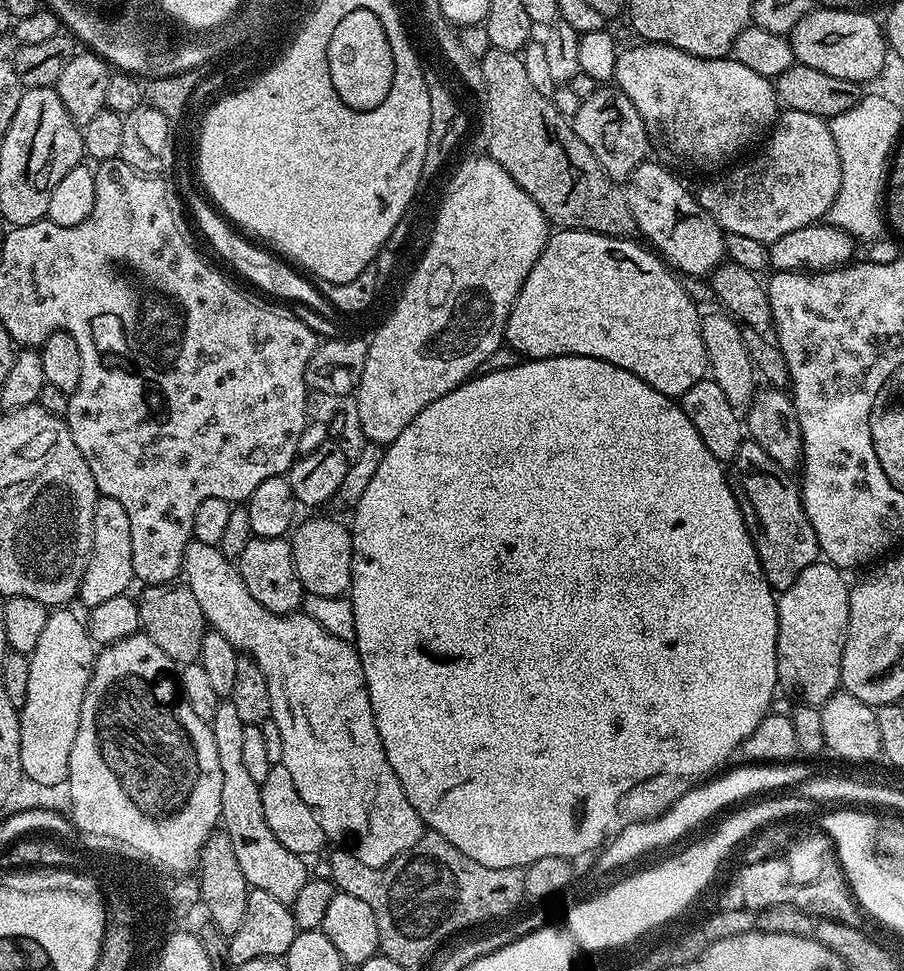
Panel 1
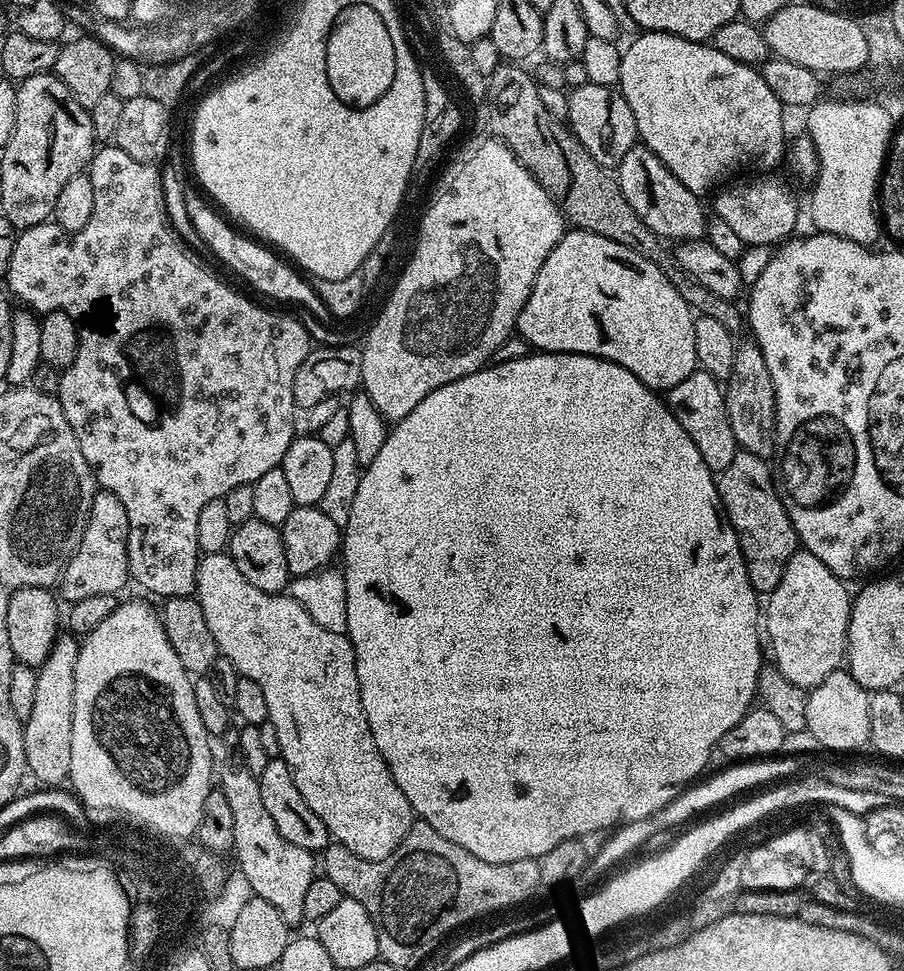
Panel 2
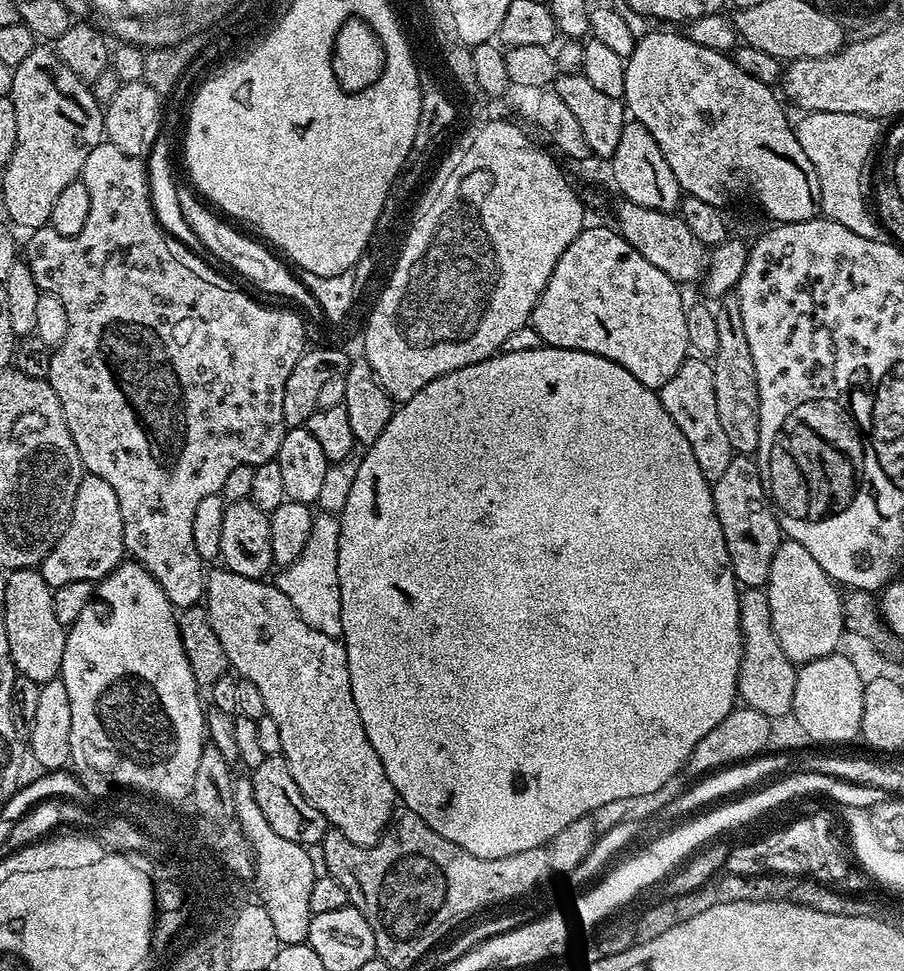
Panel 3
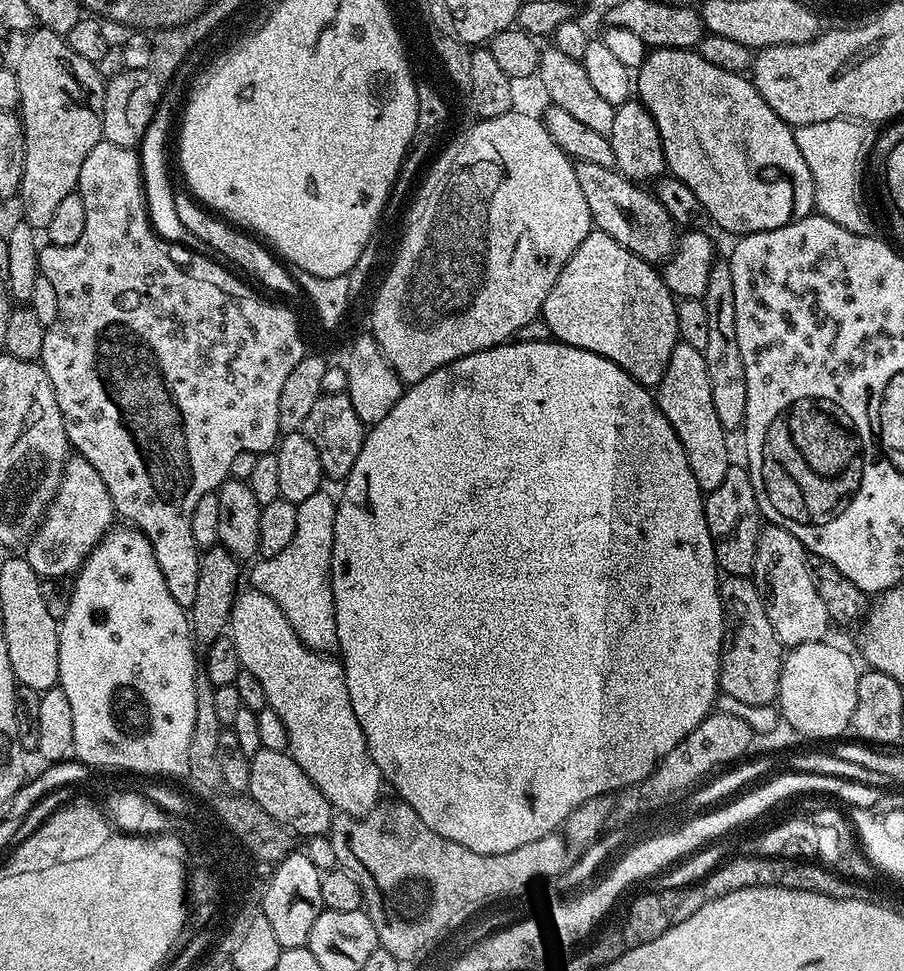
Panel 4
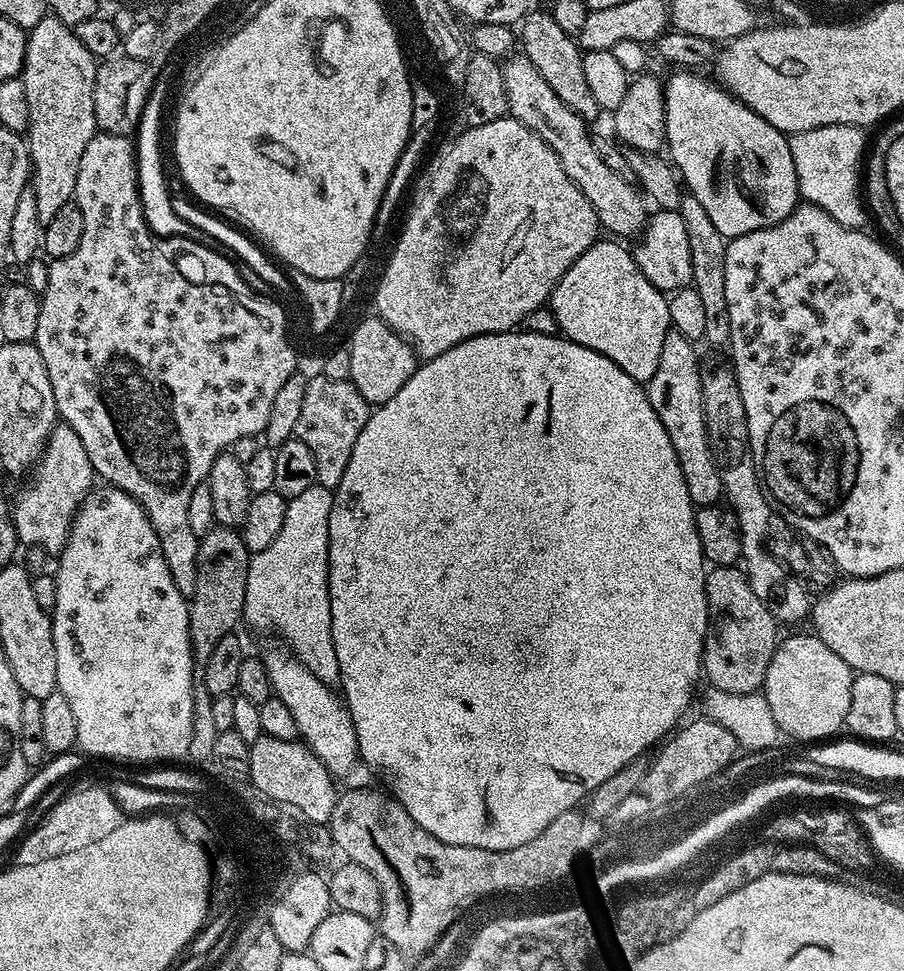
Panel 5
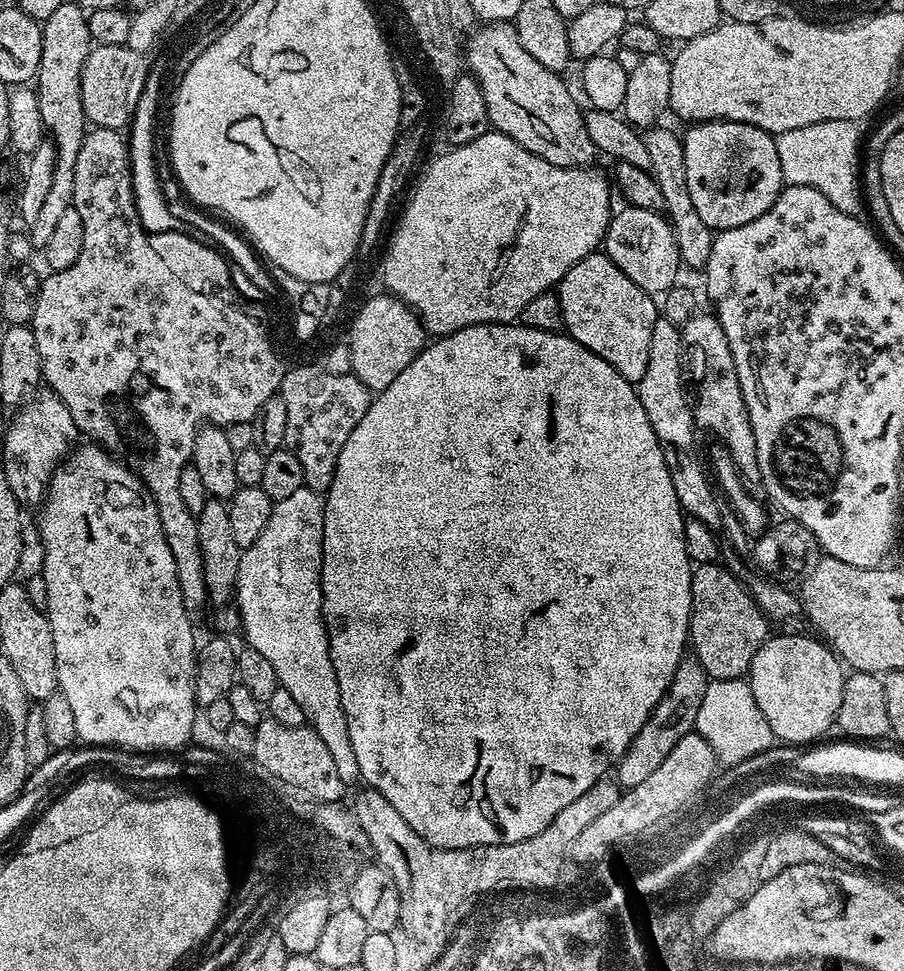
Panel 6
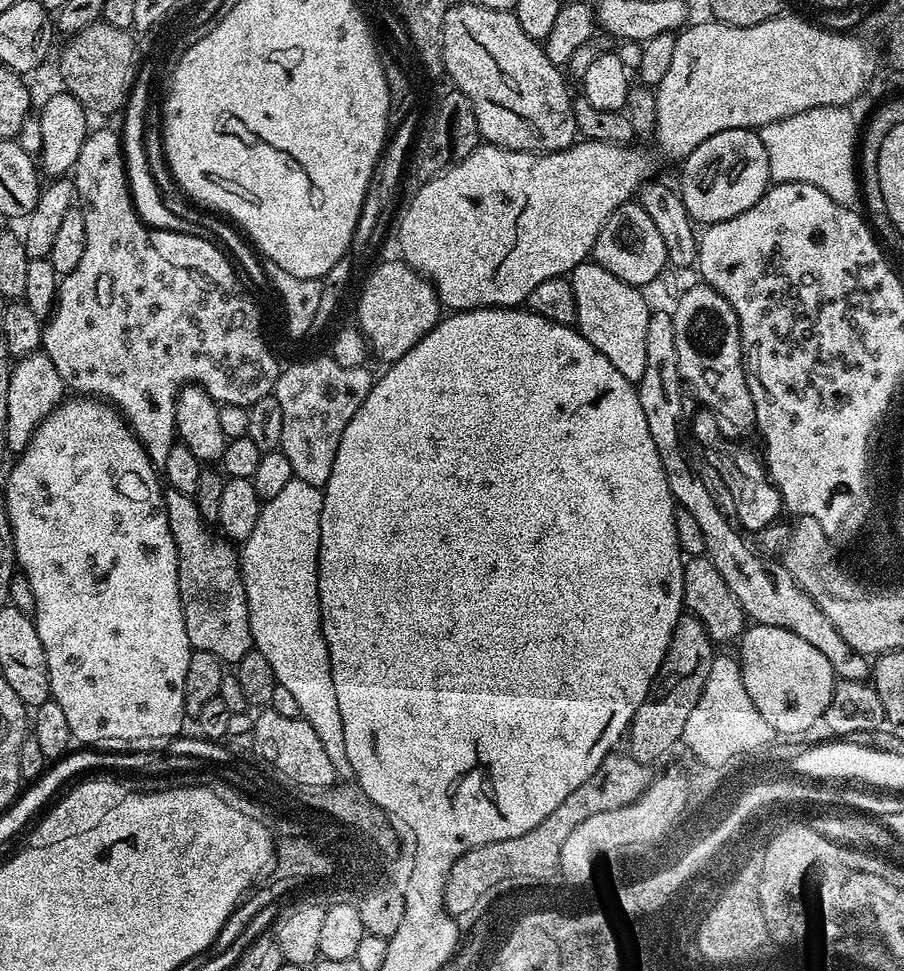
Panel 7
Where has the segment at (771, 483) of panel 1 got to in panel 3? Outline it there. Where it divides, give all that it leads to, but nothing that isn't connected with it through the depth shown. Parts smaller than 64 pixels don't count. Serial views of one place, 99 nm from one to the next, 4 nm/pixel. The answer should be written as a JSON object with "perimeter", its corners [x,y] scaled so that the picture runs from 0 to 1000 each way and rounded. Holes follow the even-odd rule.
{"perimeter":[[[827,468],[811,469],[808,480],[788,498],[790,525],[794,529],[794,538],[799,542],[799,550],[803,554],[803,566],[808,571],[808,583],[814,592],[815,602],[823,606],[845,606],[850,600],[852,579],[856,575],[856,566],[861,566],[865,555],[863,539],[854,527],[854,520],[845,509],[845,502],[841,495],[841,485],[836,483],[835,473]]]}

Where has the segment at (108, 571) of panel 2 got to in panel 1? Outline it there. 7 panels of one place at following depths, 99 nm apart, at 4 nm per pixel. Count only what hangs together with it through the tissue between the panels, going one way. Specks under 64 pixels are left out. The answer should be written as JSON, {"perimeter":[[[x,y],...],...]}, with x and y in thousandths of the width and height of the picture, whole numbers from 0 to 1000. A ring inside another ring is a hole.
{"perimeter":[[[111,511],[104,521],[104,546],[102,547],[102,566],[95,574],[93,590],[86,611],[87,621],[93,621],[94,627],[118,620],[121,616],[131,616],[143,609],[142,605],[148,601],[148,575],[144,571],[144,532],[139,524],[127,513]]]}

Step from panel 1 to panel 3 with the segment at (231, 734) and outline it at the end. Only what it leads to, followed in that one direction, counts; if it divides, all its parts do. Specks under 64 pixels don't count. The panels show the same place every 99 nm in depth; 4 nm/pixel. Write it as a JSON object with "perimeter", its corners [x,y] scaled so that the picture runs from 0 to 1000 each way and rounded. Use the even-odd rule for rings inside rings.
{"perimeter":[[[262,798],[257,804],[259,809],[259,844],[271,863],[278,869],[282,878],[282,907],[281,919],[284,919],[285,930],[299,941],[299,950],[303,954],[303,959],[308,962],[311,973],[337,971],[343,962],[343,950],[346,941],[343,937],[343,917],[347,912],[352,901],[350,890],[345,887],[345,882],[340,872],[335,869],[321,867],[321,863],[312,863],[312,859],[305,858],[299,852],[299,847],[294,847],[294,838],[285,834],[285,826],[281,823],[281,809],[273,798]]]}

